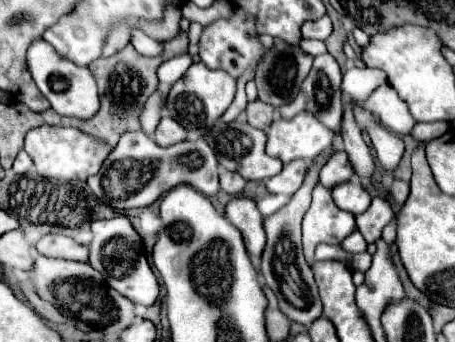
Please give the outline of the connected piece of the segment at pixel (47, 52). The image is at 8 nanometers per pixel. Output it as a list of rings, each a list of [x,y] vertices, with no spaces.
[[[36,38],[32,46],[28,48],[26,64],[30,70],[30,76],[34,78],[38,90],[48,98],[50,106],[62,114],[62,116],[76,116],[76,118],[92,118],[94,112],[98,112],[100,102],[98,102],[98,90],[96,90],[96,80],[88,68],[76,66],[72,60],[66,60],[60,56],[44,38]]]

